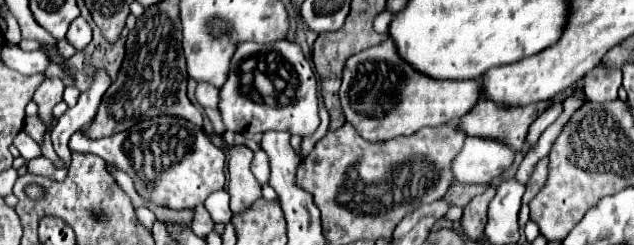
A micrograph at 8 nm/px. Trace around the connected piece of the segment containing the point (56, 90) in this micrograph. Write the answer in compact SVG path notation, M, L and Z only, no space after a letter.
M51 77L51 79L45 79L41 83L41 87L35 91L33 99L39 105L39 115L41 115L41 119L43 119L45 125L49 125L51 111L61 101L61 97L63 97L63 89L65 89L63 81L57 79L57 77Z

